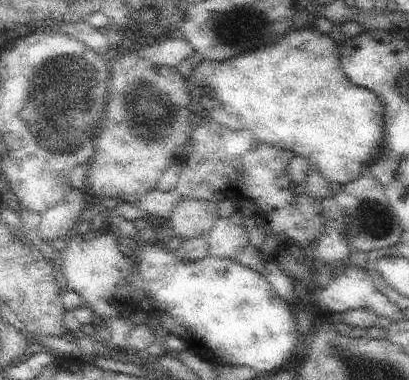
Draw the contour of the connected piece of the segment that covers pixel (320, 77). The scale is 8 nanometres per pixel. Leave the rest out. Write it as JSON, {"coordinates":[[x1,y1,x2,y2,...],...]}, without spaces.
{"coordinates":[[317,28,288,30,288,34,274,44,244,52,226,62,204,60,201,66,193,68,186,80,192,103,200,103,226,130,248,130,258,142,308,158,331,185,344,185,360,178,364,168,370,170,374,166,382,146,386,130,386,110,382,100,372,90,350,82,342,70,339,46,329,34,323,34]]}

